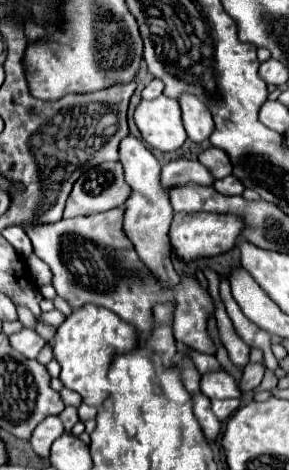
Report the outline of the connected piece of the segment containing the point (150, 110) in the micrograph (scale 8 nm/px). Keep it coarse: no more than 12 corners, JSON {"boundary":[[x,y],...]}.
{"boundary":[[161,95],[141,101],[135,125],[159,151],[187,139],[179,103]]}

